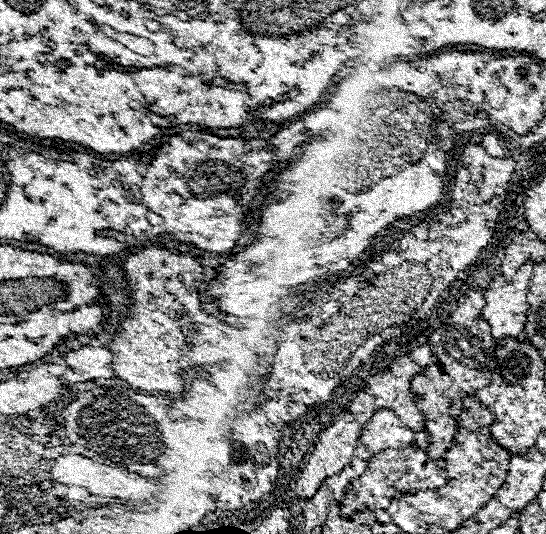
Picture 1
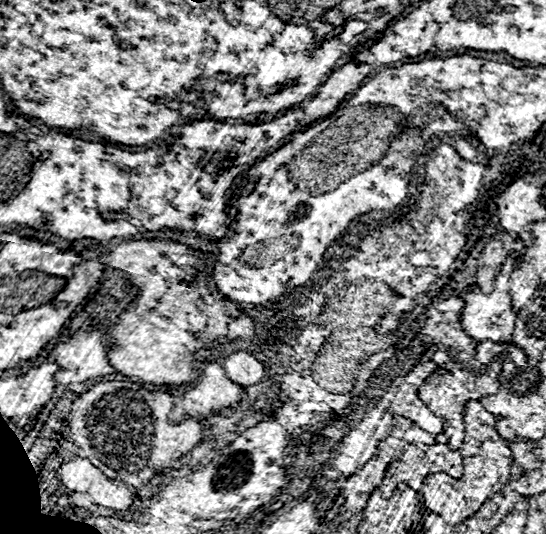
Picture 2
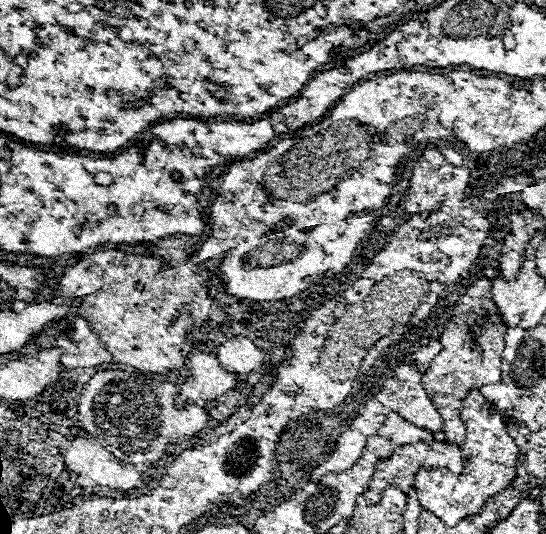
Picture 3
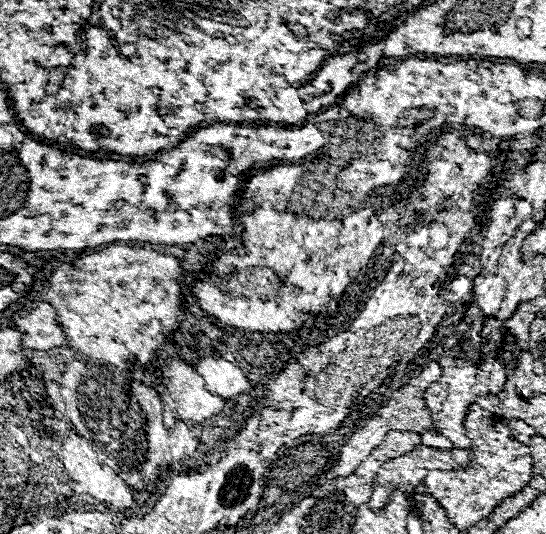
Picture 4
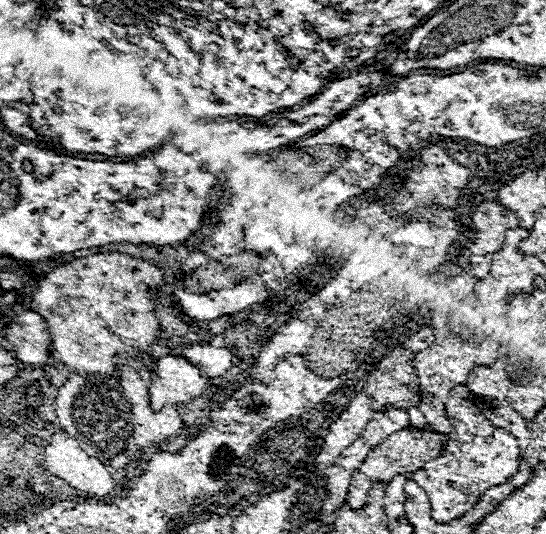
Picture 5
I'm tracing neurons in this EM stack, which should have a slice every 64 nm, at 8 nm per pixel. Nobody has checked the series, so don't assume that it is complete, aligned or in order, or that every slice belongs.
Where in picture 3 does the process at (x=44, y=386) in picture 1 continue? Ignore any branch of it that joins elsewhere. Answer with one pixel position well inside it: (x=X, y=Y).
(x=18, y=380)

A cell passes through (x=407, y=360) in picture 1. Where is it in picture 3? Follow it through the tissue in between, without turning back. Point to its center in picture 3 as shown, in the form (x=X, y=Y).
(x=416, y=405)

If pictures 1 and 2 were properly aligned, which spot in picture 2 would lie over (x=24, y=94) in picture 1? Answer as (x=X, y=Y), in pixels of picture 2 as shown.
(x=51, y=85)

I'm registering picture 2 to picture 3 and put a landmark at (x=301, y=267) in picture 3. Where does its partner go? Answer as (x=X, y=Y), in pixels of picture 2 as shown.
(x=271, y=271)

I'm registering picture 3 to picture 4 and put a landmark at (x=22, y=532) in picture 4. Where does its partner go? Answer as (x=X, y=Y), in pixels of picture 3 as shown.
(x=17, y=525)

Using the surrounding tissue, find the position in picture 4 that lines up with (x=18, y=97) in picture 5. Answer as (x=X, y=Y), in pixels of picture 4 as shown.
(x=38, y=95)

